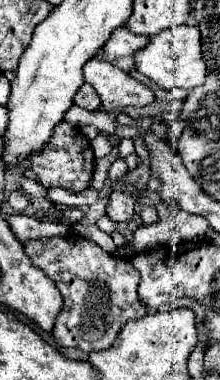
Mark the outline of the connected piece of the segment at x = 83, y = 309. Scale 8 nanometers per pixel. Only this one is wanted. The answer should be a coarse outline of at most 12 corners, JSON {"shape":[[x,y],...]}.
{"shape":[[72,236],[30,240],[64,298],[62,348],[108,350],[146,316],[130,260]]}

